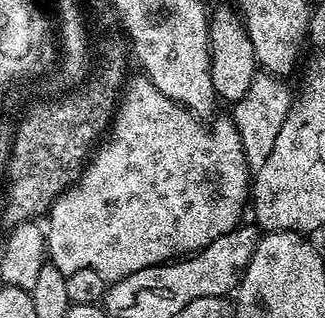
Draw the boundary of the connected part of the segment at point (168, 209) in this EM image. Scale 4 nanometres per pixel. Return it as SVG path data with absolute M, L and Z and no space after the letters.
M142 73L132 74L126 80L121 92L119 106L115 109L115 118L111 121L111 126L106 132L107 140L100 142L96 146L93 154L87 160L87 166L83 168L79 178L71 187L65 188L54 203L51 204L49 214L45 222L45 251L49 256L49 262L57 265L57 269L64 275L77 273L77 269L93 269L93 273L101 273L101 277L108 281L119 280L129 277L137 270L145 269L149 266L157 266L162 263L169 263L180 260L186 256L192 256L196 251L201 251L219 237L229 233L238 227L243 218L243 206L246 208L251 194L251 184L253 182L253 171L248 166L246 155L242 149L241 133L235 127L235 122L231 117L225 119L210 120L211 128L207 128L202 118L182 107L180 103L175 103L153 81L149 81Z

